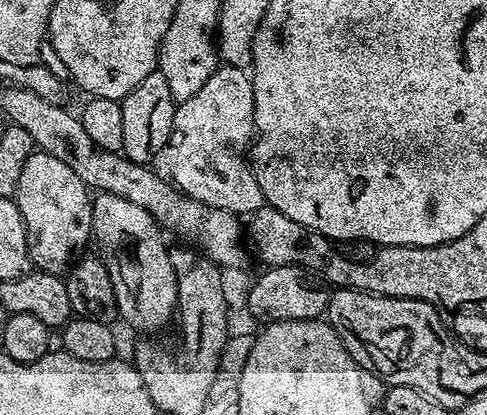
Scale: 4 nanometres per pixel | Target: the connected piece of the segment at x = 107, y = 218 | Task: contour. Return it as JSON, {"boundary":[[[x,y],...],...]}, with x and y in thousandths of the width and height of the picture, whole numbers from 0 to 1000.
{"boundary":[[[203,463],[187,487],[187,564],[193,586],[203,586],[201,624],[209,627],[232,680],[236,740],[248,771],[253,761],[257,778],[271,781],[285,800],[302,800],[294,805],[326,805],[318,800],[331,798],[349,771],[353,778],[368,728],[363,670],[355,651],[347,588],[335,581],[331,542],[306,516],[306,506],[265,487],[265,477],[248,477],[230,463]]]}

